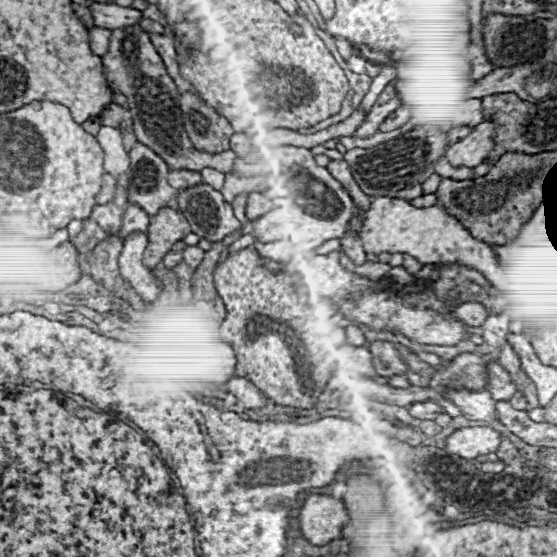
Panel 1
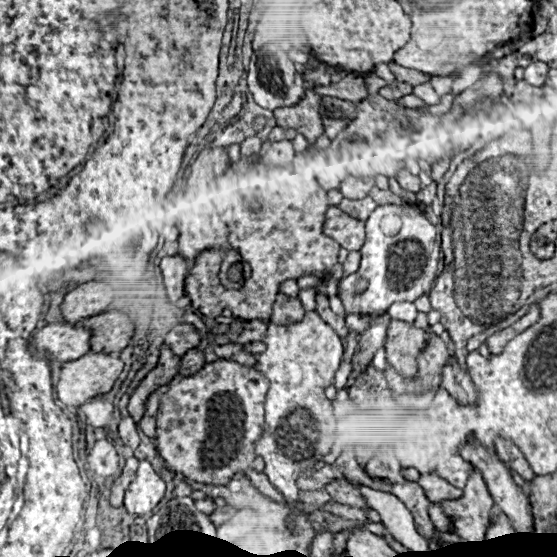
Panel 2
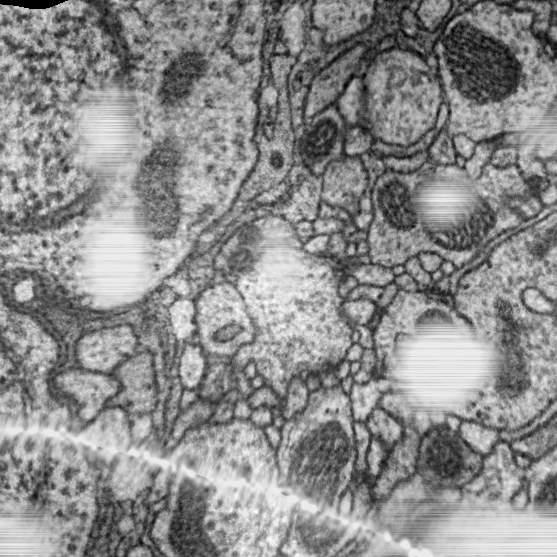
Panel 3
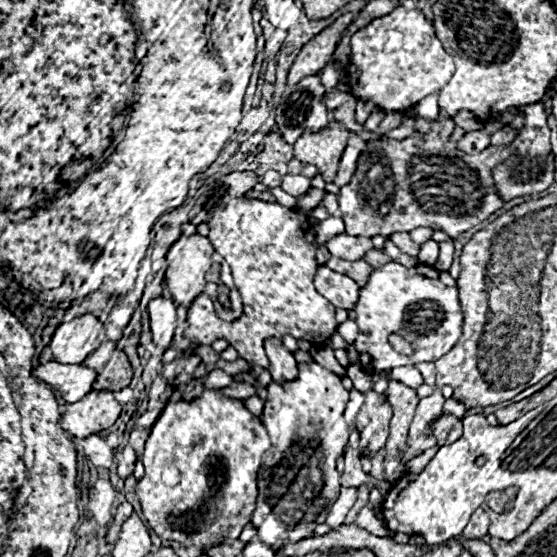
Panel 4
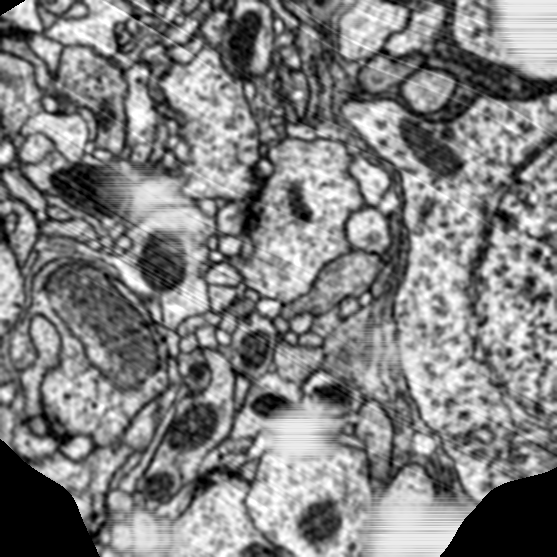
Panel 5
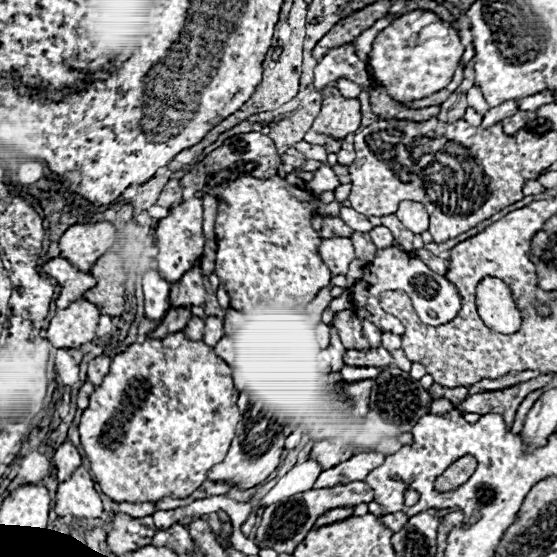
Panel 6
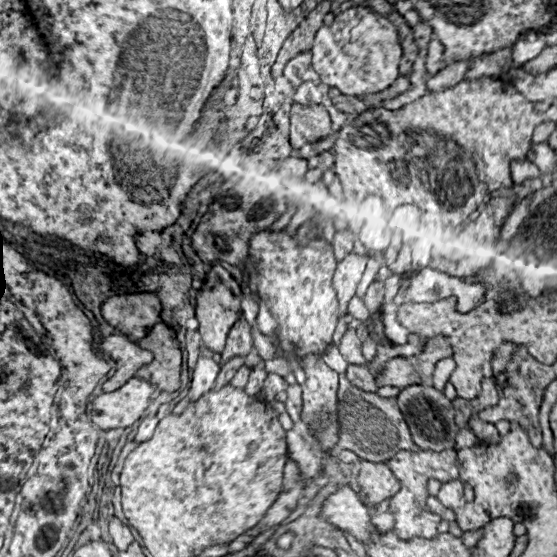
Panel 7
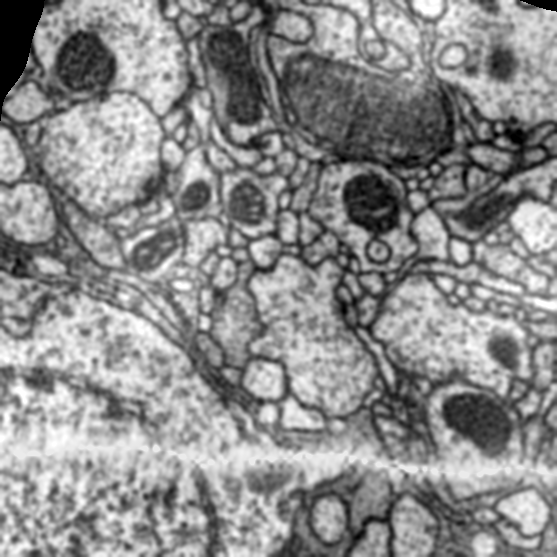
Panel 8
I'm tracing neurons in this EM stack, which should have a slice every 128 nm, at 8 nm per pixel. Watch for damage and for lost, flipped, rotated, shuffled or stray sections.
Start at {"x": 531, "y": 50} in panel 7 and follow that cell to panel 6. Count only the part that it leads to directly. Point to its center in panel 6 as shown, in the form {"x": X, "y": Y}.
{"x": 529, "y": 104}

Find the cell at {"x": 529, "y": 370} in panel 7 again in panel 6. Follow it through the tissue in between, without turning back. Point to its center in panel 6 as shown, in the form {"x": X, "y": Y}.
{"x": 506, "y": 403}

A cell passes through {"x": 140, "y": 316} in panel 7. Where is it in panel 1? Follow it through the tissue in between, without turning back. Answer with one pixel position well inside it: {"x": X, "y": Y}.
{"x": 324, "y": 515}

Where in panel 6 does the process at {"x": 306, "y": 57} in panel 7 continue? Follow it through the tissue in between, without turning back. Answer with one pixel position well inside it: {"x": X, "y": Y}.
{"x": 341, "y": 63}

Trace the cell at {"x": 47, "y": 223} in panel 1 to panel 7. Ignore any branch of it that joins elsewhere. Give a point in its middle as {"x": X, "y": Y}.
{"x": 352, "y": 51}

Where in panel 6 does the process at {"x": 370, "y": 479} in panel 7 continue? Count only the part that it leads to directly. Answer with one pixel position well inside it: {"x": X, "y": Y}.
{"x": 332, "y": 453}

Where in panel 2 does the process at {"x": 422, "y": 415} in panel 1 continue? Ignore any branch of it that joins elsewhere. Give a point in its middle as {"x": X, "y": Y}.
{"x": 193, "y": 360}

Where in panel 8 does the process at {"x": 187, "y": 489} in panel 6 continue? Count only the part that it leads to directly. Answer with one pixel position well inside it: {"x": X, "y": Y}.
{"x": 478, "y": 434}

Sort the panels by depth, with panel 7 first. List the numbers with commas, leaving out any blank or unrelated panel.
7, 6, 3, 4, 2, 8, 5, 1

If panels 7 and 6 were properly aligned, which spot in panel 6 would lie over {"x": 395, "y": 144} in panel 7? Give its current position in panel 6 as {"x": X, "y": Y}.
{"x": 415, "y": 151}

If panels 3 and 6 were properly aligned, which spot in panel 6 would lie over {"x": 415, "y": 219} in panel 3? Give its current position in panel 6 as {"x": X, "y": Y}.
{"x": 405, "y": 173}

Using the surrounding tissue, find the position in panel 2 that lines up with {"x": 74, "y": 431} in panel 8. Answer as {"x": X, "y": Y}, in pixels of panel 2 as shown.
{"x": 86, "y": 54}

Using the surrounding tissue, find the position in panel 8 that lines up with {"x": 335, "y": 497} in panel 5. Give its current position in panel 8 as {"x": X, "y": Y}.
{"x": 95, "y": 169}

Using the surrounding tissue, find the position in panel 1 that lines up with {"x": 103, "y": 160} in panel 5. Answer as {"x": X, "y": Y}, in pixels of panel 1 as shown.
{"x": 420, "y": 183}

